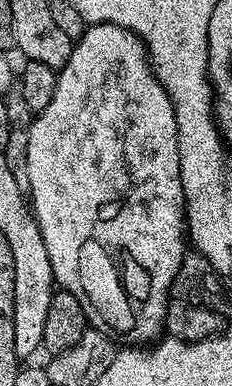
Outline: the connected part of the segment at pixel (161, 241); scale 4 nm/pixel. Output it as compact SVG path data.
M93 25L85 28L82 36L74 41L70 59L59 70L54 87L54 99L40 113L35 114L28 132L28 189L30 208L36 214L40 234L50 254L52 280L59 288L70 291L86 315L89 326L105 333L111 341L128 347L144 347L155 342L164 328L164 316L170 304L170 290L178 267L182 267L186 250L186 218L184 216L184 192L180 178L180 156L178 155L178 127L170 95L152 70L148 50L136 34L117 25Z

